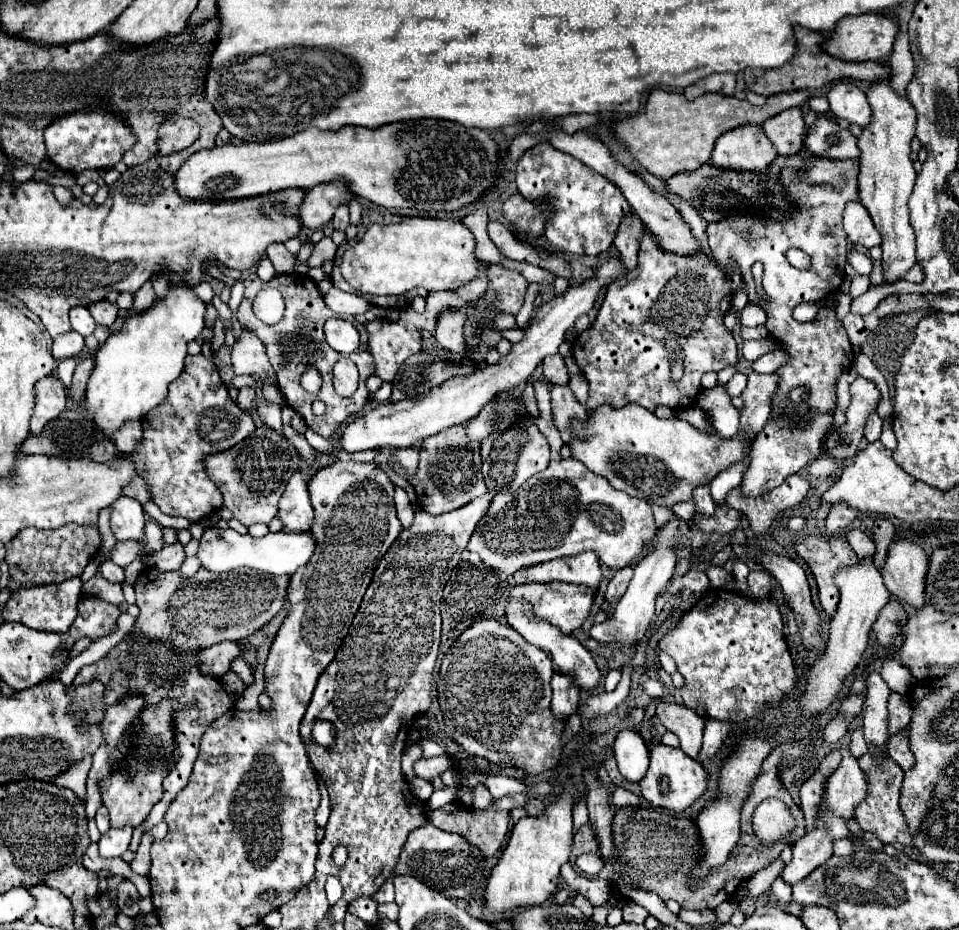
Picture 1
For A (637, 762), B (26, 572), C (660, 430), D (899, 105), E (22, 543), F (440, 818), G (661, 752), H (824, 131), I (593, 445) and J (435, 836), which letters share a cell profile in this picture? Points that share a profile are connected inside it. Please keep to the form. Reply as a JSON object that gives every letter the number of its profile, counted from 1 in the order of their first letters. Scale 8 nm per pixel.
{"A":1,"B":2,"C":3,"D":4,"E":2,"F":5,"G":6,"H":7,"I":3,"J":8}

